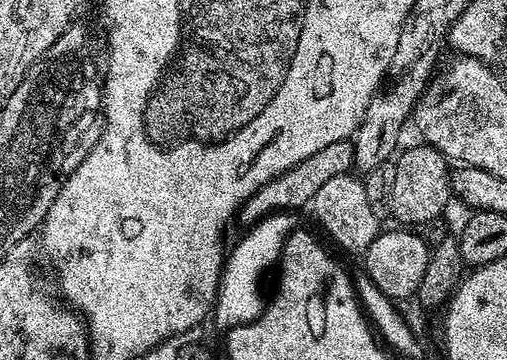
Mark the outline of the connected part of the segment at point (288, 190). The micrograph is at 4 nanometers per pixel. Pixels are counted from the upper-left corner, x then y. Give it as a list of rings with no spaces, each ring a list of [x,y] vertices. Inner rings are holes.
[[[349,140],[327,144],[327,148],[319,148],[319,152],[315,152],[315,156],[307,156],[307,160],[295,164],[295,168],[275,176],[270,182],[260,186],[237,209],[235,215],[236,225],[252,228],[269,214],[297,212],[300,211],[300,206],[308,207],[312,203],[315,192],[319,192],[320,186],[327,184],[327,180],[331,180],[331,176],[348,174],[354,169],[353,145],[354,143]]]

